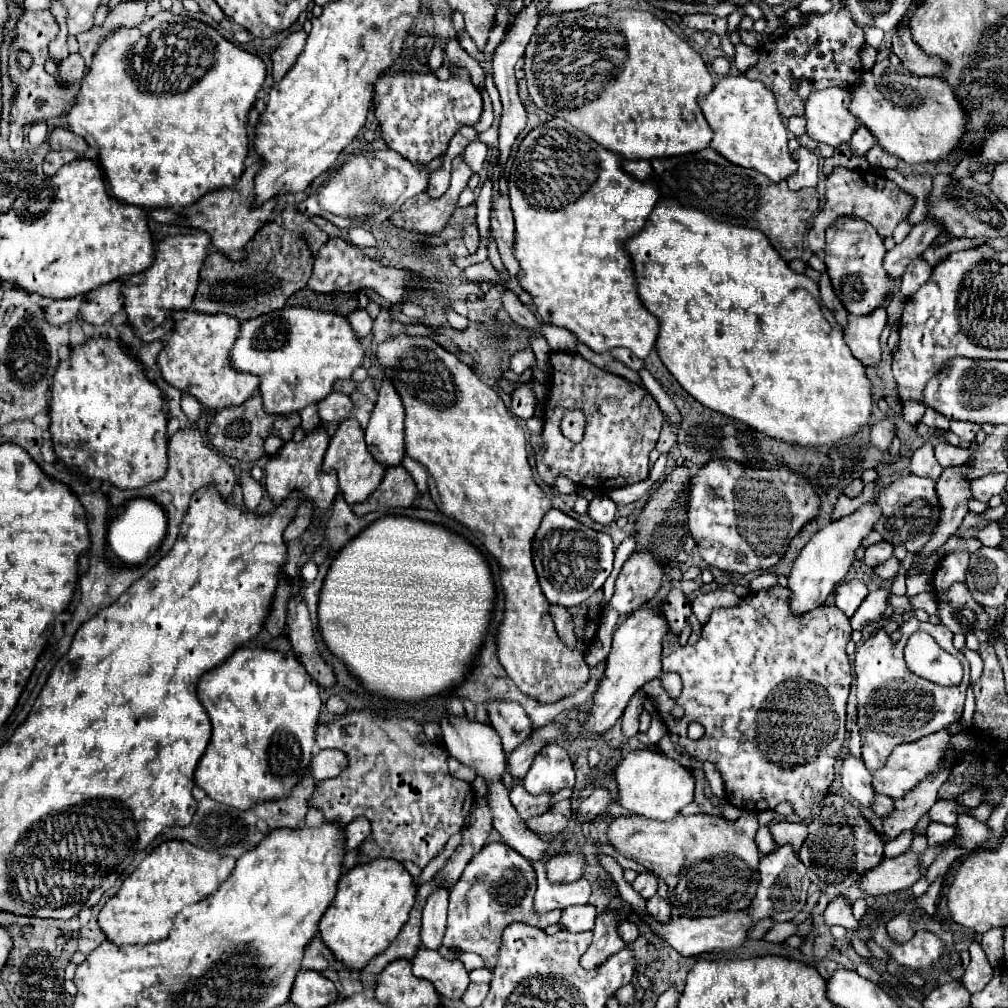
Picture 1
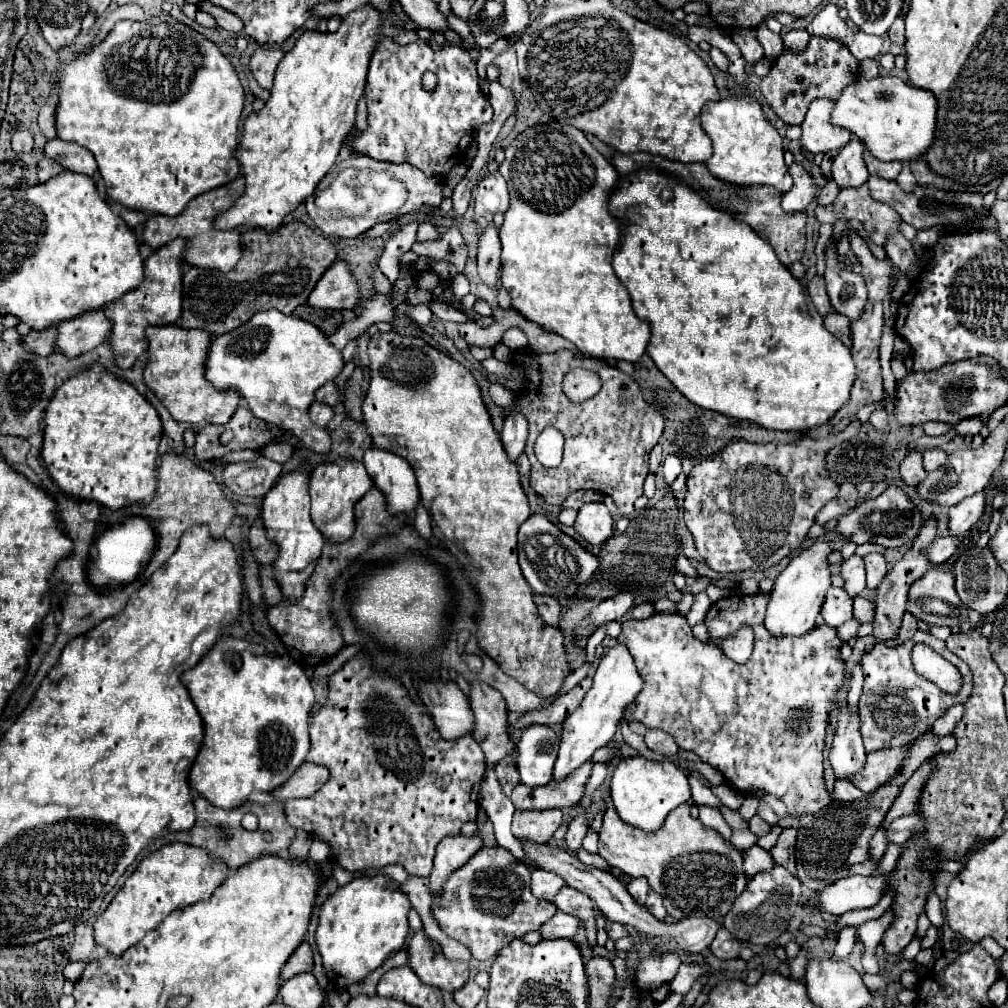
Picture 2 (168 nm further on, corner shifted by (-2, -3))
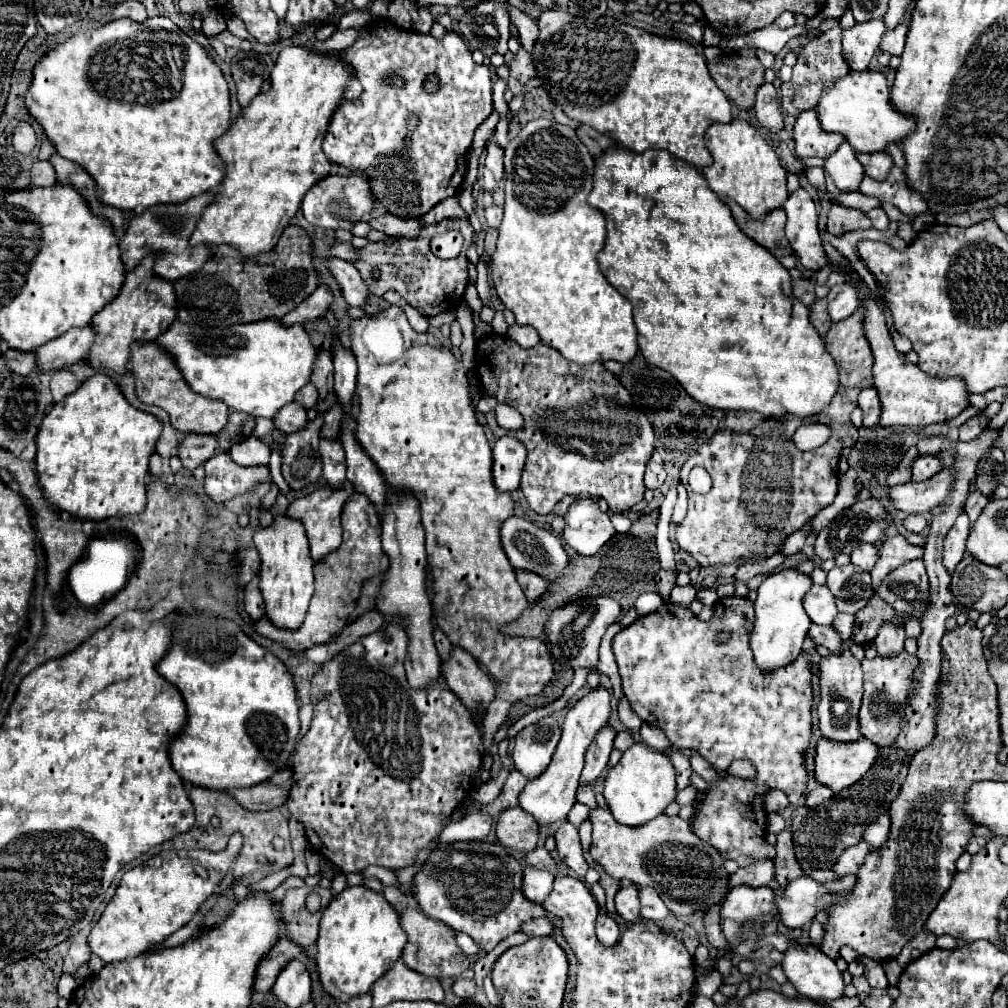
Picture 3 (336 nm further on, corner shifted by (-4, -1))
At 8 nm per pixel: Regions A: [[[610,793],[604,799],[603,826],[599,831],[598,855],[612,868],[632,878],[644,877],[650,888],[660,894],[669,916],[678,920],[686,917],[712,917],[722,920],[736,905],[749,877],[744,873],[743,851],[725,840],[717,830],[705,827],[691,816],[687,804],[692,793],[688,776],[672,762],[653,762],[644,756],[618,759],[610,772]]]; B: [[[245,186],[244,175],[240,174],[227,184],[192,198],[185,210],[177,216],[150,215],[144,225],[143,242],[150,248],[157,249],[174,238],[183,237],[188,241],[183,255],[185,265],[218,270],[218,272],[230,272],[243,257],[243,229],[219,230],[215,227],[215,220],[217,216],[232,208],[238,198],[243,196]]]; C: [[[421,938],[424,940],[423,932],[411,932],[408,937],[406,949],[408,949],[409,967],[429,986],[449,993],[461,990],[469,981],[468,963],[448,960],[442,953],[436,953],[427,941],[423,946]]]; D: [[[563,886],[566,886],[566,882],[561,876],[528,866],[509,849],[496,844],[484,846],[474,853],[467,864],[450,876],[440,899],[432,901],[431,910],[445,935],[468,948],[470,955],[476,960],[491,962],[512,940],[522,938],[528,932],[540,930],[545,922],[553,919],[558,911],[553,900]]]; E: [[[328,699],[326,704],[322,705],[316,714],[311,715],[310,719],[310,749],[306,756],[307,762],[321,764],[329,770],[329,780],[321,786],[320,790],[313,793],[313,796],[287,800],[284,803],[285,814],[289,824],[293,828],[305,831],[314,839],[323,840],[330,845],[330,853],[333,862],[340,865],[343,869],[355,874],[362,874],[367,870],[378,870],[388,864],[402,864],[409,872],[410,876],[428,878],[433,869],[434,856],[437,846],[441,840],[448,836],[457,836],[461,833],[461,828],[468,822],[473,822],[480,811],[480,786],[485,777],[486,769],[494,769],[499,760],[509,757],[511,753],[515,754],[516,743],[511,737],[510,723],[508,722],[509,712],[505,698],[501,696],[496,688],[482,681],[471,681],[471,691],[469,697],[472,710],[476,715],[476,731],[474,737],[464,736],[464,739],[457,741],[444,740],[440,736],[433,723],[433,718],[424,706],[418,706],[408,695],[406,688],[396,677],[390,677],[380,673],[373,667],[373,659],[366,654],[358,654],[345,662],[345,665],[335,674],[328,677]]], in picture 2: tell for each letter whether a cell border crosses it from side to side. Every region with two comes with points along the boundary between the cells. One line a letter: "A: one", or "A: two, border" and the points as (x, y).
A: two, border (609, 795), (616, 813), (623, 820), (645, 830), (657, 829), (675, 807), (686, 803)
B: one
C: one
D: two, border (533, 868), (530, 873), (531, 891), (537, 897), (552, 901)
E: two, border (474, 737), (483, 753), (486, 768)

